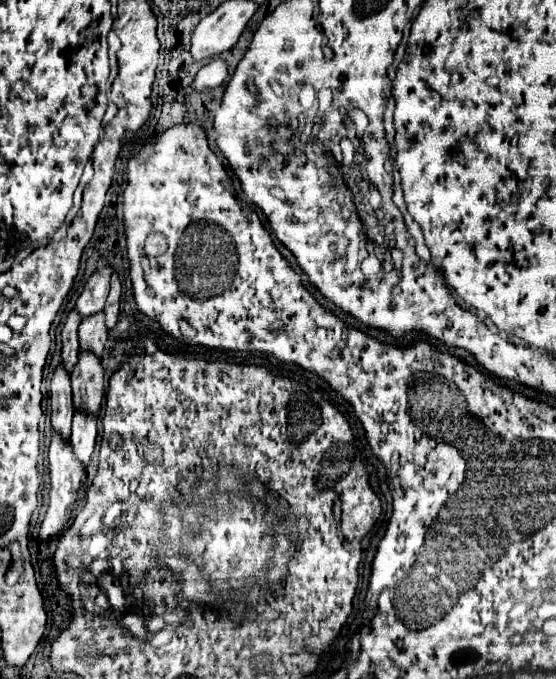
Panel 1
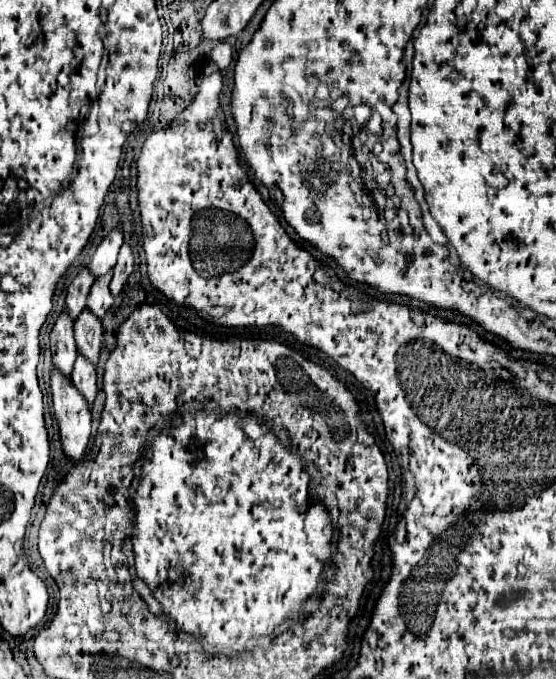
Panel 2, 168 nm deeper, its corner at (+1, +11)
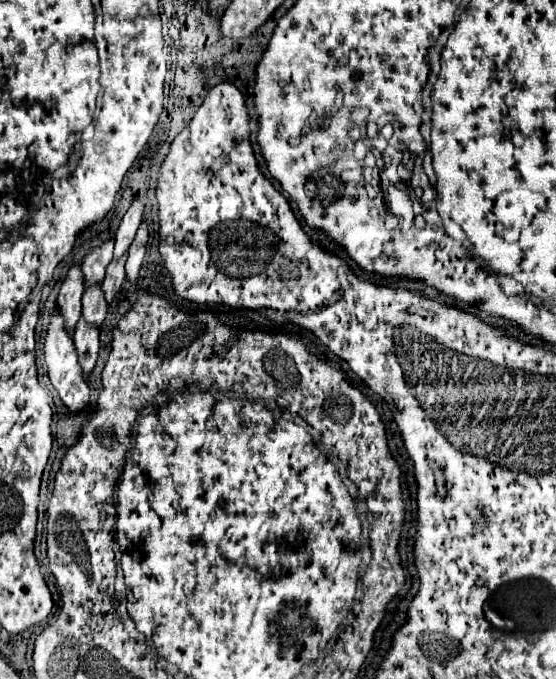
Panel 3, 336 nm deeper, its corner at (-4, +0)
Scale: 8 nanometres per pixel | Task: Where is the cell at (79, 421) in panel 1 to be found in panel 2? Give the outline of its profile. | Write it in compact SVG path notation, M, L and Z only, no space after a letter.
M78 357L76 363L74 363L72 381L74 381L74 387L76 387L78 391L82 391L82 397L86 397L86 403L88 403L90 409L92 409L94 399L96 399L96 393L98 393L94 365L92 365L92 363L86 363L84 357Z

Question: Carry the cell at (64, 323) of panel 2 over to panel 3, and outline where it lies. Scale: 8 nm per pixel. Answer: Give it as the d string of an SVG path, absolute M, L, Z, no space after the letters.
M77 262L77 264L71 266L67 278L61 284L59 296L57 296L59 308L63 308L61 312L63 312L67 330L71 334L75 330L77 320L81 318L81 296L83 296L83 292L85 292L85 278L83 278L83 272L81 272L81 262Z

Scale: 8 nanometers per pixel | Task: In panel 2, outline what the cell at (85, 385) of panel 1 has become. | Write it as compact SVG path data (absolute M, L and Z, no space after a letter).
M84 309L74 323L74 339L78 355L86 357L92 365L98 365L102 349L102 323L88 309Z

